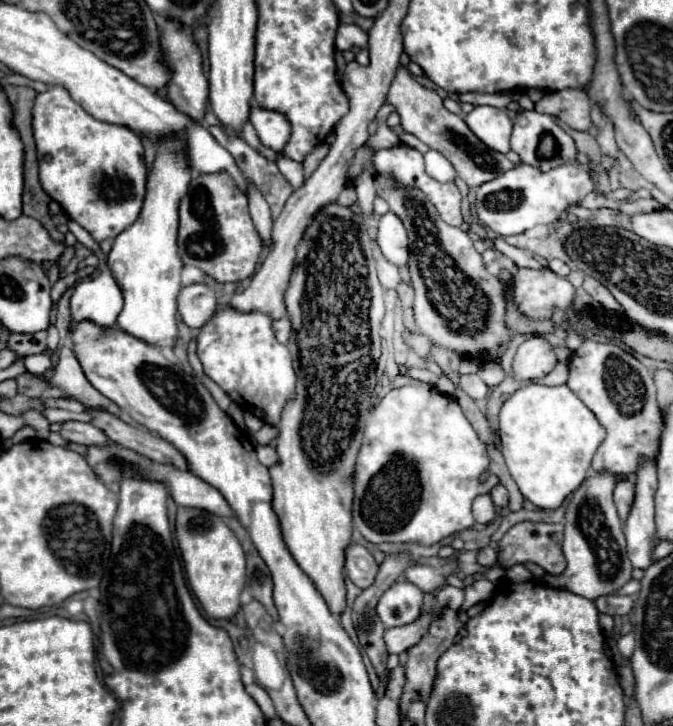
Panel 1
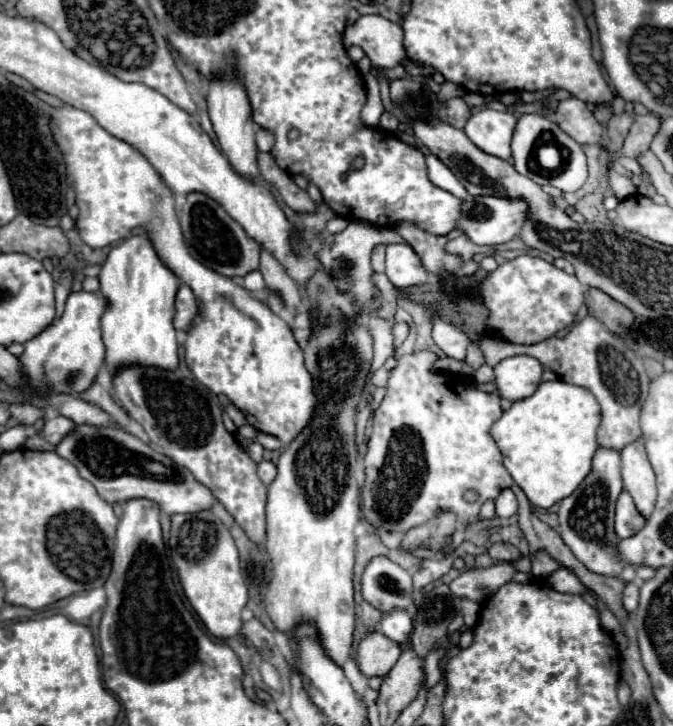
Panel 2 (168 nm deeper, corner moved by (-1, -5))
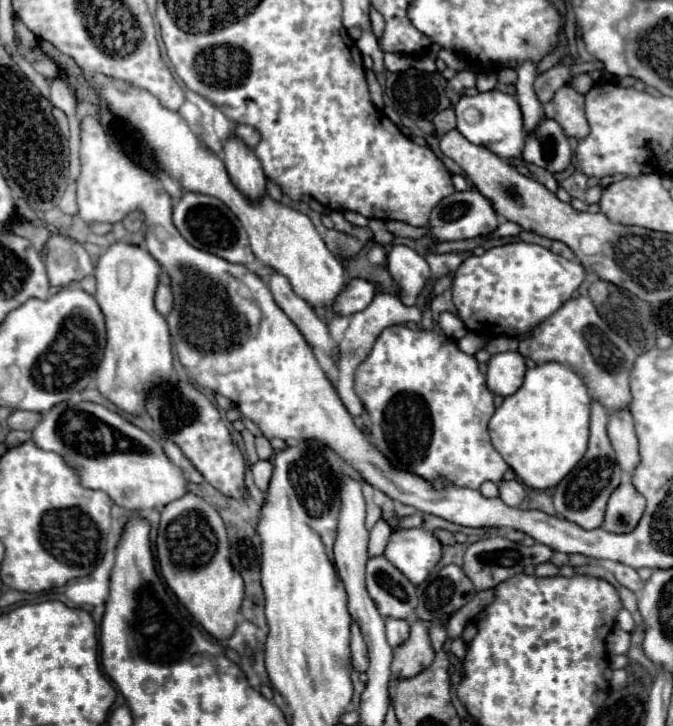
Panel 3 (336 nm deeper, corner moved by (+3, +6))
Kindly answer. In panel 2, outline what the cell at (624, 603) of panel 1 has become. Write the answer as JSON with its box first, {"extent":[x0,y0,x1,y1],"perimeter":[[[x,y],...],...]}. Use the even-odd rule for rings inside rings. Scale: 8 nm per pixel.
{"extent":[623,583,639,611],"perimeter":[[[629,583],[623,593],[623,605],[627,611],[635,611],[637,603],[639,603],[639,587],[635,583]]]}

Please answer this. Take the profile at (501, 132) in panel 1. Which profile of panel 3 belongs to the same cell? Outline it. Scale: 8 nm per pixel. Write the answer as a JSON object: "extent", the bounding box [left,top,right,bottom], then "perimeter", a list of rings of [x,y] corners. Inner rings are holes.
{"extent":[455,90,525,160],"perimeter":[[[487,90],[479,92],[475,96],[459,96],[455,104],[455,116],[457,116],[457,130],[477,146],[487,148],[489,152],[497,154],[503,160],[517,158],[521,160],[523,144],[525,144],[525,130],[523,130],[523,118],[521,108],[515,100],[515,96],[499,90]]]}

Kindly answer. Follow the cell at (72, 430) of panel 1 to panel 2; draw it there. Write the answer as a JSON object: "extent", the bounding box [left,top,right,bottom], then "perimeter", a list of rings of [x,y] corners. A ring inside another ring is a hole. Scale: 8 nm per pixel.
{"extent":[41,415,77,445],"perimeter":[[[55,415],[55,417],[51,417],[51,419],[45,421],[45,427],[43,427],[41,435],[43,435],[49,443],[57,445],[61,439],[65,439],[69,433],[73,433],[75,427],[77,427],[77,425],[75,425],[71,419],[67,419],[67,417],[63,417],[63,415]]]}

